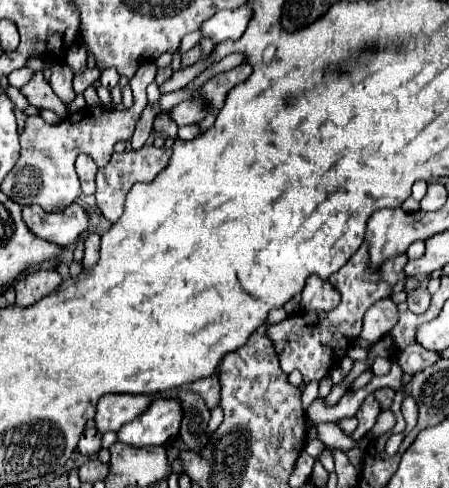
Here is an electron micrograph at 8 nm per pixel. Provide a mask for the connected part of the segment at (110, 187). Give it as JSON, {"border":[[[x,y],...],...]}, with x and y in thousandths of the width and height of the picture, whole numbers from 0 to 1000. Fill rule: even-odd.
{"border":[[[314,301],[310,309],[274,309],[274,314],[256,314],[247,322],[247,330],[220,346],[216,355],[216,395],[212,395],[212,420],[220,428],[220,436],[247,453],[261,457],[265,445],[274,441],[274,420],[278,420],[278,400],[287,395],[287,387],[296,383],[296,375],[305,371],[341,371],[345,359],[354,350],[363,350],[376,338],[376,322],[381,322],[381,305],[372,301]]]}

